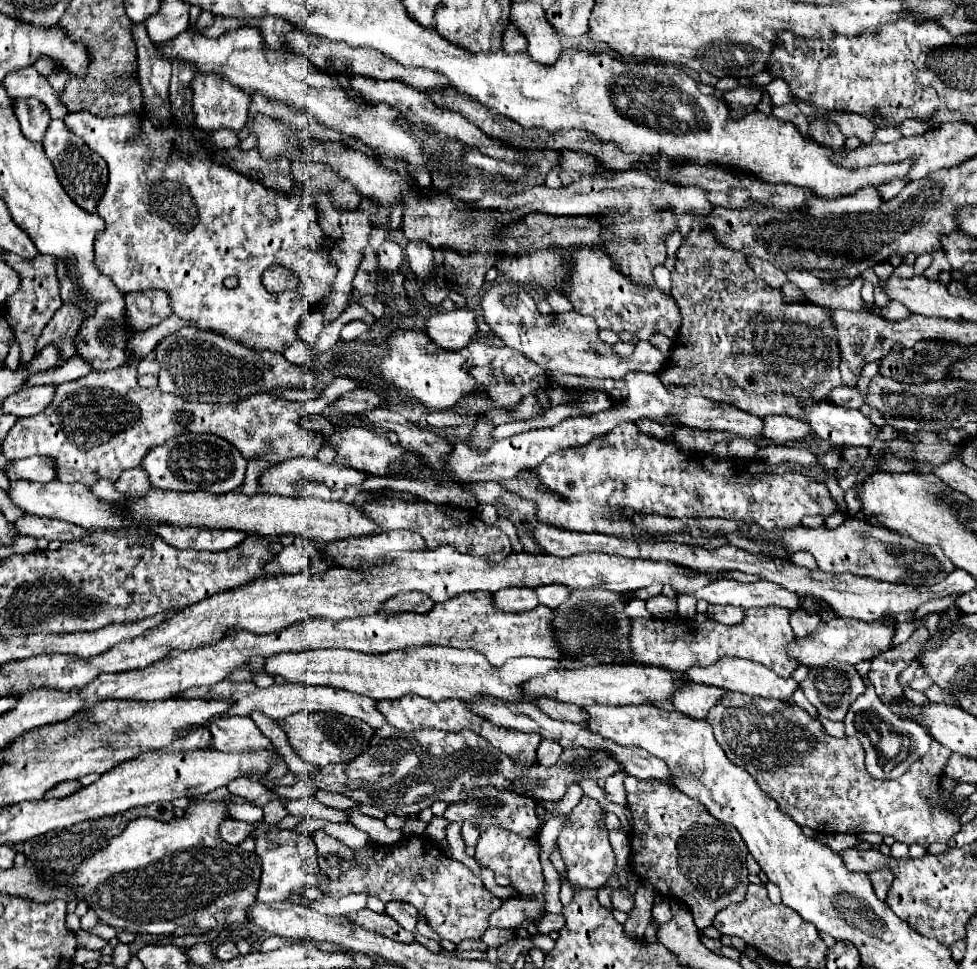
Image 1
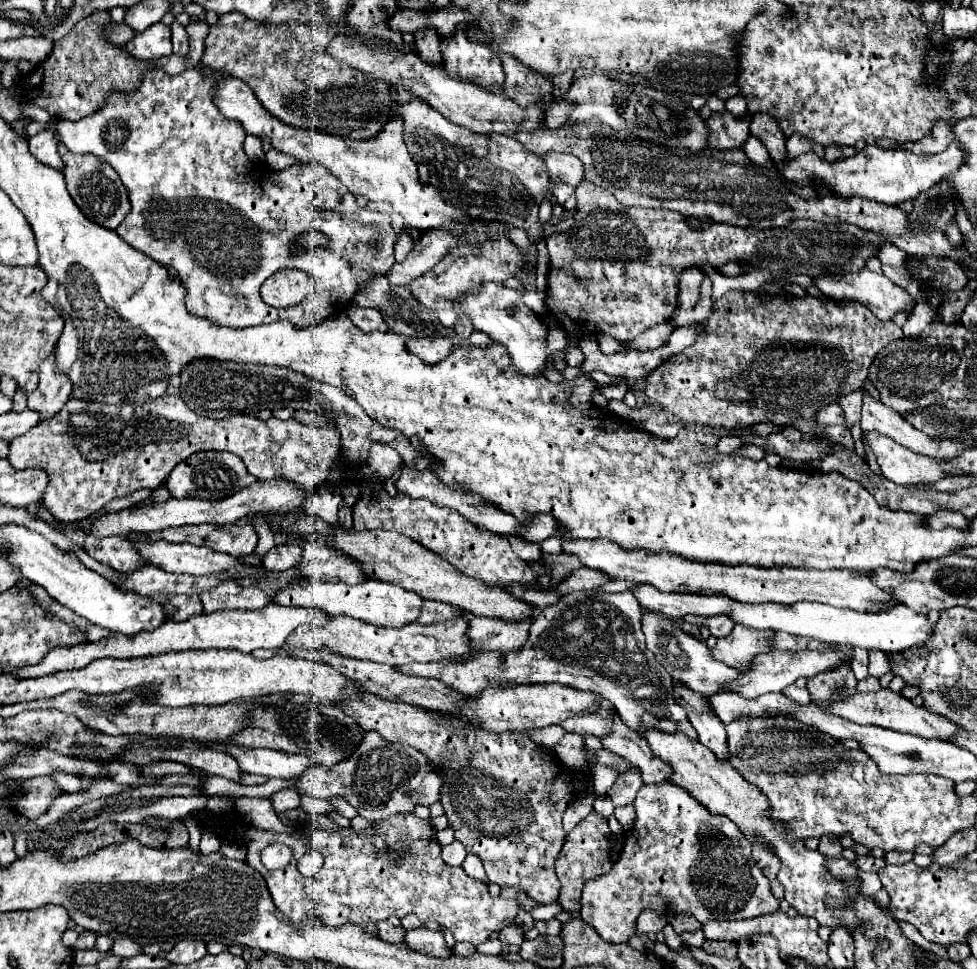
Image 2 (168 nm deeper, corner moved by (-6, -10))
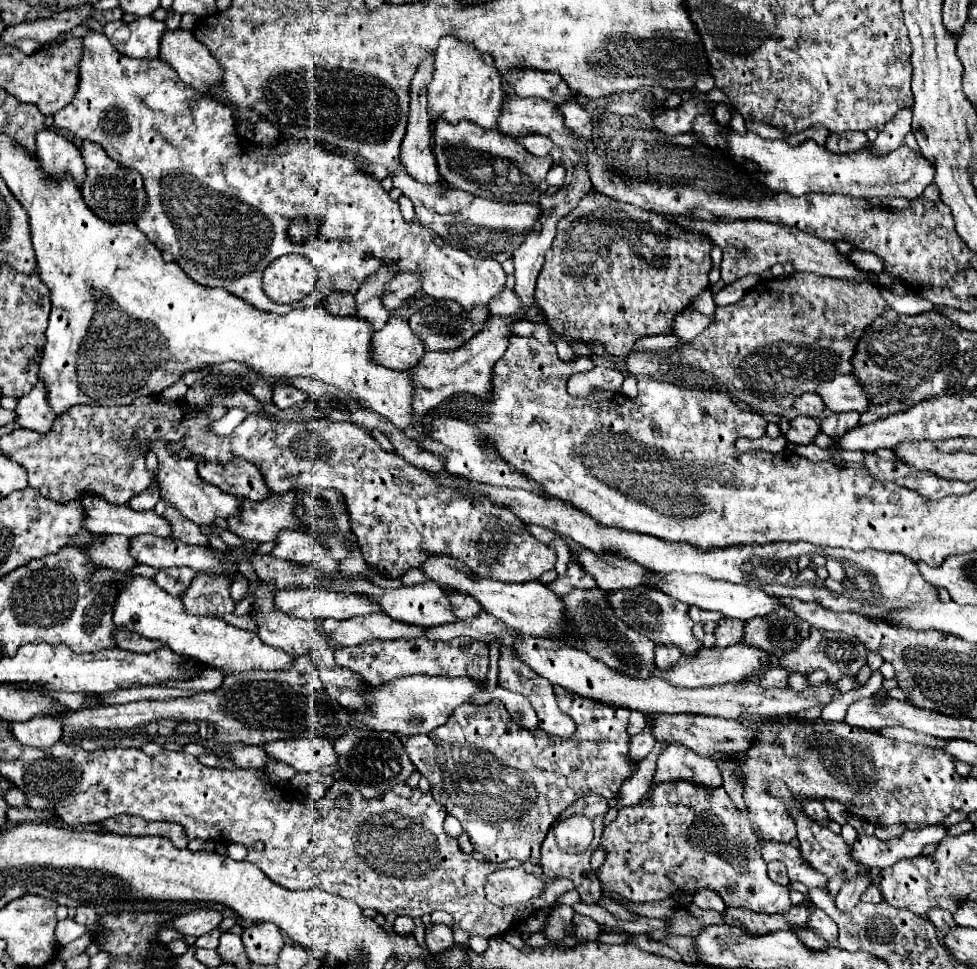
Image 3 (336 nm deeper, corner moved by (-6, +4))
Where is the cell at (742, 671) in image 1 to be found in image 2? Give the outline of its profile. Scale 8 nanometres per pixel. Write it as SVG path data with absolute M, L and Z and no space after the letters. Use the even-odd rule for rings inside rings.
M648 612L642 616L642 630L646 634L646 644L648 644L648 650L656 654L656 660L668 670L668 674L676 680L676 682L682 682L684 686L688 686L690 690L702 694L702 696L712 696L712 694L718 694L718 692L724 692L728 682L740 678L740 670L732 668L732 666L726 666L724 662L716 660L710 656L710 650L706 648L704 642L684 634L680 628L672 626L672 622L668 620L662 620L658 618L656 614Z

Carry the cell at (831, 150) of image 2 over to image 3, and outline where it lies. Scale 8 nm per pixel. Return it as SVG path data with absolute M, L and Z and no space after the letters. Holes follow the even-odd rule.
M844 132L844 134L830 134L826 140L826 148L836 154L858 152L868 144L868 136L864 132Z

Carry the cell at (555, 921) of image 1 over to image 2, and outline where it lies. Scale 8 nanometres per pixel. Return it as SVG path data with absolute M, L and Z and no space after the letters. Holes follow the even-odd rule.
M552 918L552 920L546 920L546 922L536 922L536 930L540 934L554 934L554 936L558 936L560 930L562 930L562 924Z

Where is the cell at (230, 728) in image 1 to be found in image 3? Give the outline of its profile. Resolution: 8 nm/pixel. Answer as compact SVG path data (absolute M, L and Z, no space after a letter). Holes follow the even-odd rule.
M296 738L268 742L264 750L280 762L294 766L298 772L318 772L324 766L334 766L338 756L328 738Z

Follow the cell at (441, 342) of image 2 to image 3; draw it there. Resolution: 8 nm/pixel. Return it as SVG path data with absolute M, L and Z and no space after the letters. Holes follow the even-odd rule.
M390 316L384 328L372 336L372 356L386 368L406 370L422 360L424 346L406 320Z

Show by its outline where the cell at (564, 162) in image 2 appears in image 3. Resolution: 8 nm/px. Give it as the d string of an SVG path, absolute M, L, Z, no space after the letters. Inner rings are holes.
M522 136L514 140L520 142L520 146L524 146L524 150L534 156L546 156L552 150L552 140L548 140L546 136Z

